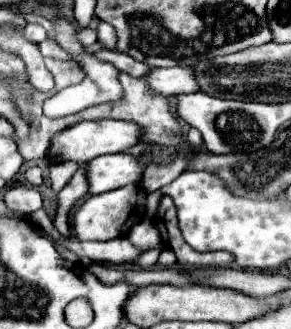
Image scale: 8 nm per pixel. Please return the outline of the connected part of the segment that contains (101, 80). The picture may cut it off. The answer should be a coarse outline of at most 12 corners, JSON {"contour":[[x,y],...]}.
{"contour":[[68,18],[52,20],[58,44],[80,62],[86,78],[44,102],[48,118],[118,102],[122,86],[112,64],[76,40]]}

